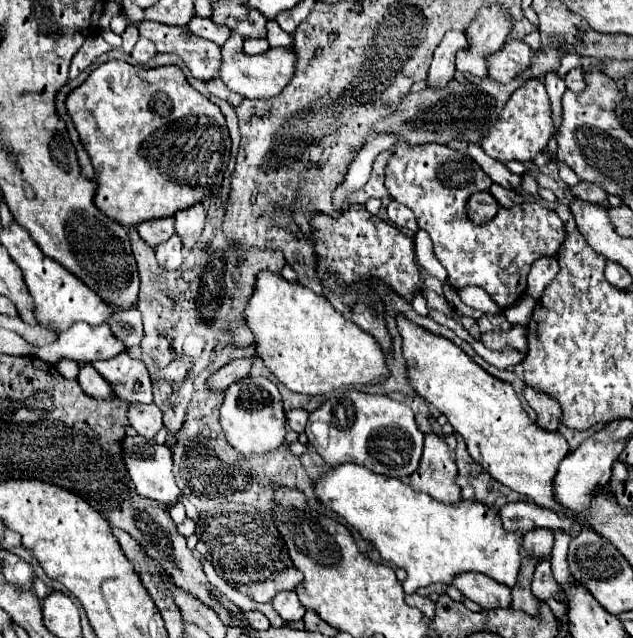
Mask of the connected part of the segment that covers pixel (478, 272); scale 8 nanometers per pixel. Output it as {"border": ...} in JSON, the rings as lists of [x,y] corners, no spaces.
{"border":[[[428,143],[420,147],[394,147],[394,153],[386,167],[386,189],[390,197],[410,207],[416,215],[418,227],[428,231],[434,243],[434,253],[442,267],[448,271],[448,283],[454,289],[468,285],[482,287],[500,307],[510,307],[526,293],[526,277],[532,263],[540,257],[556,257],[560,253],[560,247],[566,239],[566,229],[556,211],[552,211],[550,207],[542,207],[538,203],[520,203],[514,209],[500,209],[496,219],[484,225],[472,225],[466,217],[468,197],[472,193],[488,189],[490,185],[492,181],[488,181],[488,177],[476,161],[440,143]]]}

